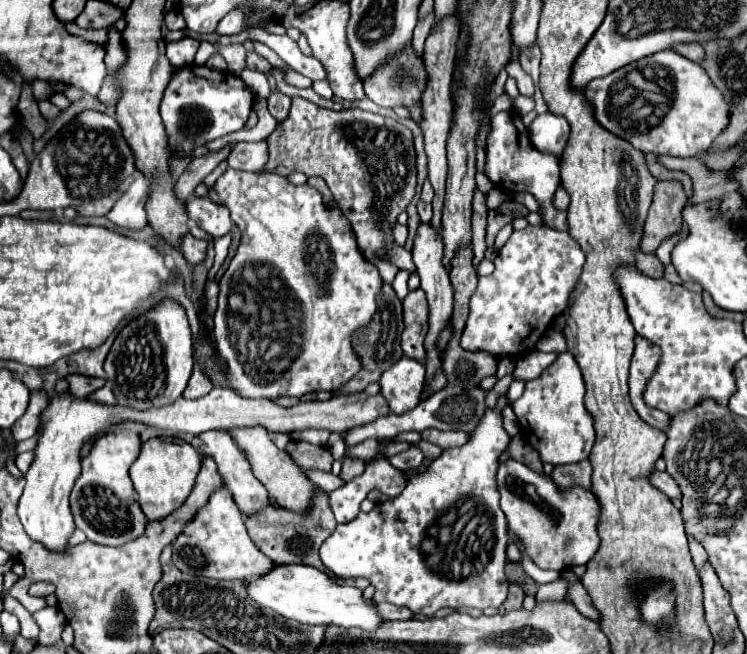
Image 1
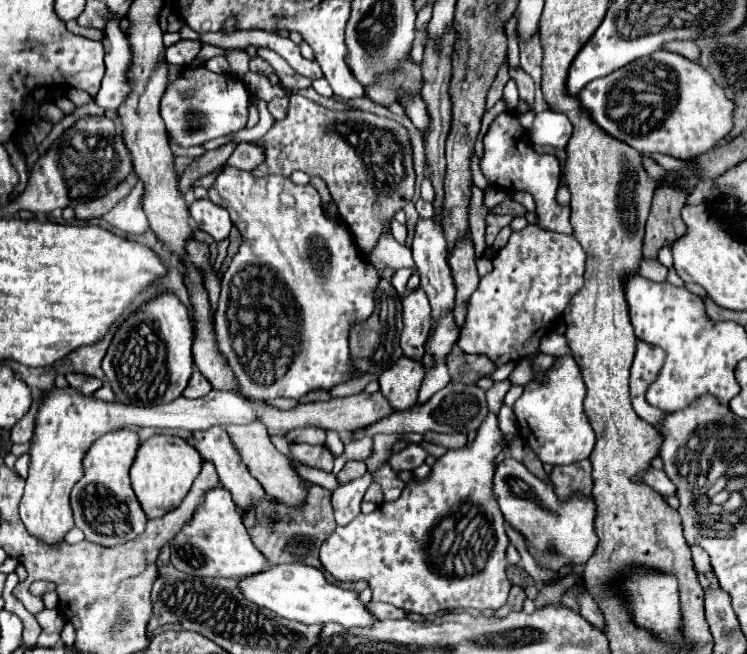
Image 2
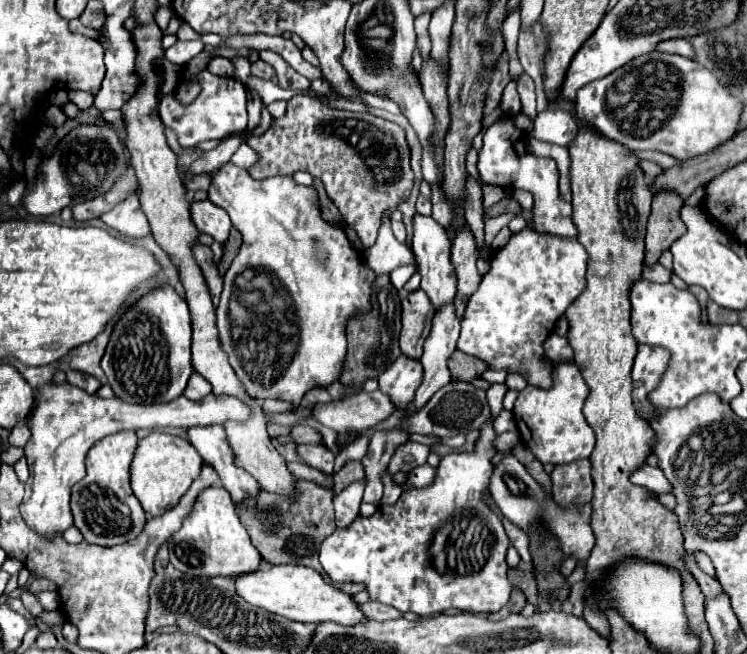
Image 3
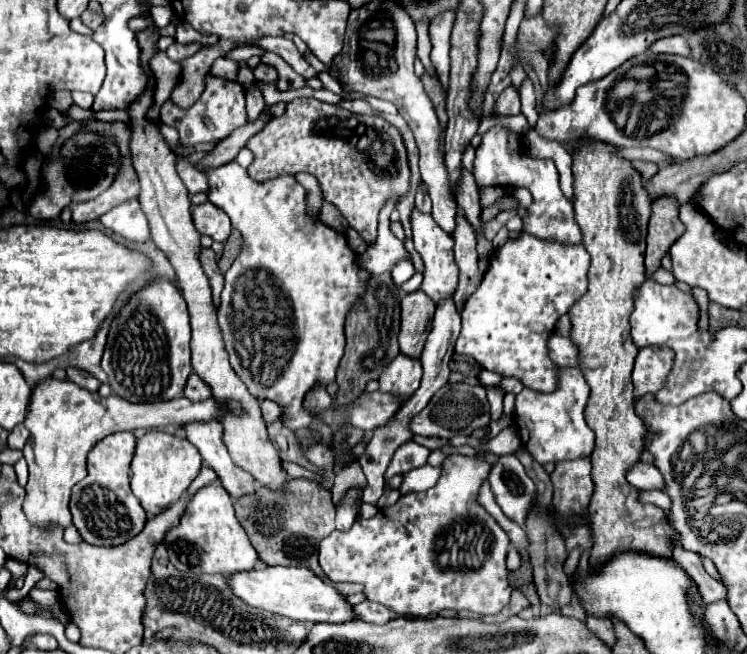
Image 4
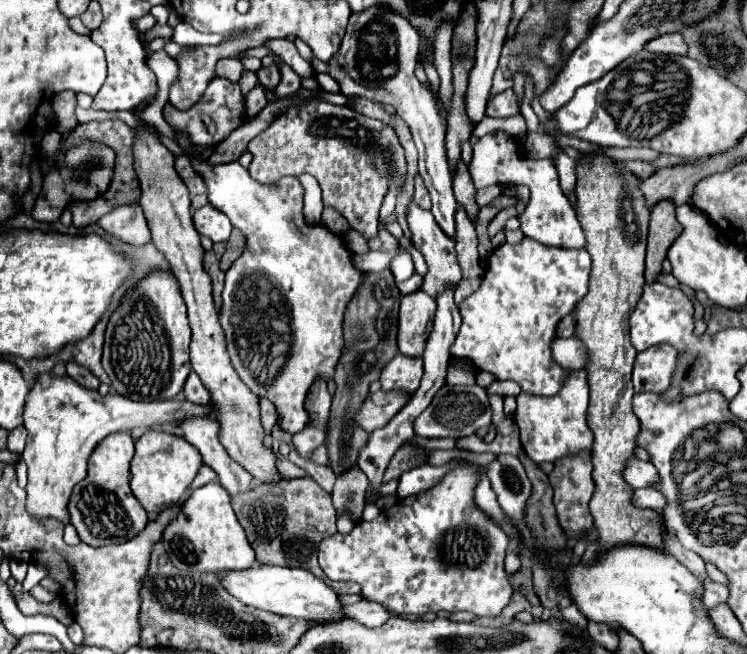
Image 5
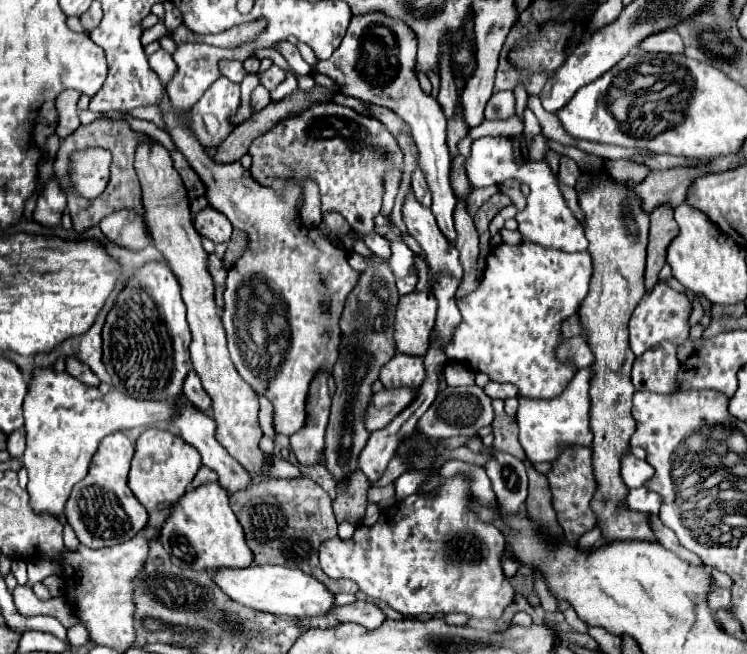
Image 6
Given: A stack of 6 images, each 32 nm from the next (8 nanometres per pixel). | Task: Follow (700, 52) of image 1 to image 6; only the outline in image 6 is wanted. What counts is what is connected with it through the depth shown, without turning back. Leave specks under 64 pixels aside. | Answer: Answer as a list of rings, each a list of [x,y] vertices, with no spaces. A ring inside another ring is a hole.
[[[664,30],[664,34],[654,34],[652,38],[646,38],[646,42],[640,42],[640,50],[646,52],[666,52],[666,54],[682,54],[684,44],[676,30]]]

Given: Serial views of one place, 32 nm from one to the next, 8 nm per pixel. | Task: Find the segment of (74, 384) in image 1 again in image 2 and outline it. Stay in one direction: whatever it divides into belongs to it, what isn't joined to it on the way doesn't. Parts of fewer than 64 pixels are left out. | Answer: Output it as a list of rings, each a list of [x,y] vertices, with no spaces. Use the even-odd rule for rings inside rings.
[[[68,372],[66,380],[72,388],[78,388],[86,396],[92,396],[102,386],[102,380],[98,380],[94,376],[86,376],[86,374],[76,374],[76,372]]]

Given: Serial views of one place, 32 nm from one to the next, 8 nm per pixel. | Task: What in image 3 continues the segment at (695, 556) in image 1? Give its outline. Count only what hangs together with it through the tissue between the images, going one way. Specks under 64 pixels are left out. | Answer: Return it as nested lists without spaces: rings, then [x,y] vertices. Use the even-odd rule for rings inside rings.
[[[695,551],[694,555],[696,556],[697,564],[699,568],[705,572],[706,574],[715,577],[716,576],[716,570],[714,570],[714,566],[710,560],[710,558],[700,551]]]

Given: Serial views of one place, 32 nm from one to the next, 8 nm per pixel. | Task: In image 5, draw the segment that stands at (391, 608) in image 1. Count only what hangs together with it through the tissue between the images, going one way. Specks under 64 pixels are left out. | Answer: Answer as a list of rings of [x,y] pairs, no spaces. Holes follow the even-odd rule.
[[[360,600],[352,606],[344,606],[344,610],[348,610],[348,620],[358,620],[360,624],[368,628],[382,626],[390,618],[384,606],[380,606],[378,602],[370,602],[370,600]]]

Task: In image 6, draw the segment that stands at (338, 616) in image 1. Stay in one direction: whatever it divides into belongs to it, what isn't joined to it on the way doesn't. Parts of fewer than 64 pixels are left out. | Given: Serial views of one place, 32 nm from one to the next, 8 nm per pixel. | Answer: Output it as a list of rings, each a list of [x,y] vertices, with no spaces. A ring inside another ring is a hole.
[[[248,566],[248,568],[220,568],[214,570],[212,580],[228,598],[234,602],[240,602],[242,606],[270,612],[270,614],[286,614],[294,618],[310,618],[310,616],[324,616],[334,600],[334,594],[330,594],[316,578],[304,574],[302,570],[292,570],[284,566]]]

